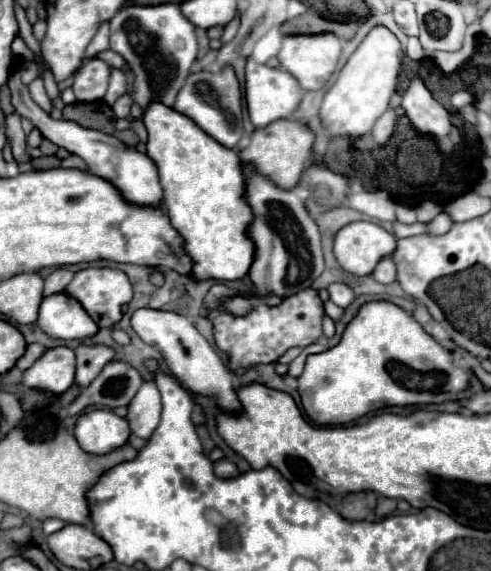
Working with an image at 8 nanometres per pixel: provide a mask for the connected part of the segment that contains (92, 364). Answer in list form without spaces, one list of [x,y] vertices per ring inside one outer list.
[[[80,344],[76,348],[76,384],[86,388],[114,358],[114,348],[108,348],[106,344],[96,344],[96,346],[86,346]]]

